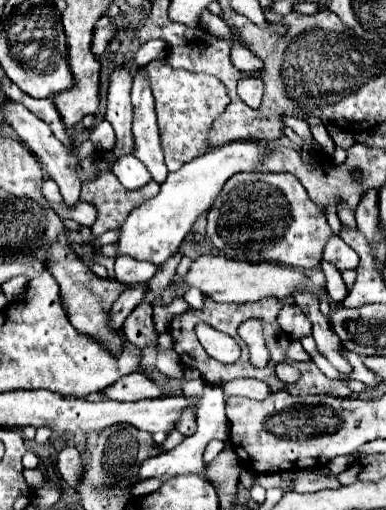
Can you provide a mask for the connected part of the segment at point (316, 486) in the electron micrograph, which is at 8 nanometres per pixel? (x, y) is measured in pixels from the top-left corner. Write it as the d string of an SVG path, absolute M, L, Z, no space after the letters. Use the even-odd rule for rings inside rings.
M301 470L297 472L297 478L293 480L293 488L297 492L315 492L323 488L339 488L341 484L333 478L319 476L319 470Z

